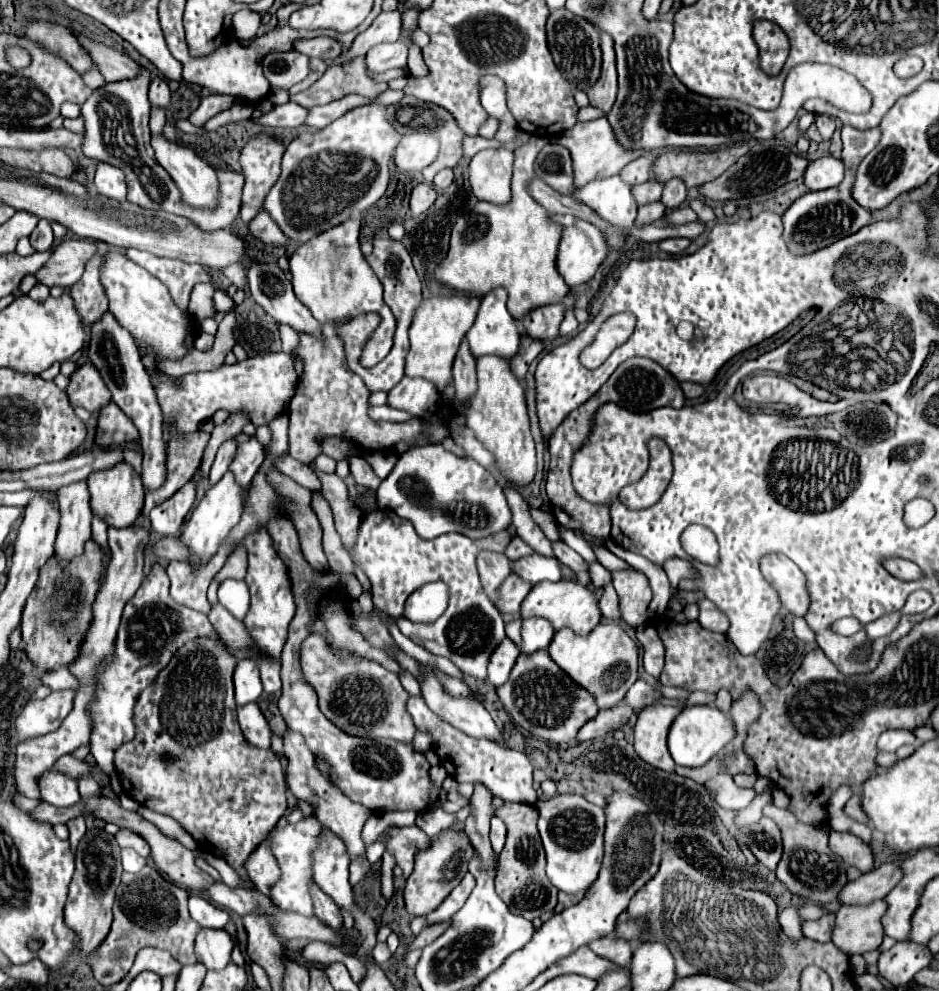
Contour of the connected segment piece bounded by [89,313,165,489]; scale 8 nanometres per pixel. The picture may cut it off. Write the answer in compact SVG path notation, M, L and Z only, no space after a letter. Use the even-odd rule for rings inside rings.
M105 313L99 321L95 321L89 329L89 359L101 373L105 385L111 391L111 399L119 405L121 411L135 423L141 431L141 451L143 451L143 485L153 489L165 481L165 443L161 437L161 407L157 403L155 389L151 379L141 363L137 343L133 335L113 317L113 313Z

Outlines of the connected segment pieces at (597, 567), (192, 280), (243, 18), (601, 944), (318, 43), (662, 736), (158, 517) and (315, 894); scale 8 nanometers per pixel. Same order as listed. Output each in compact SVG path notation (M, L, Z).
M591 563L589 575L591 575L591 581L595 587L605 587L611 583L611 571L607 571L601 563Z
M127 249L125 251L131 261L137 265L143 265L153 277L157 277L171 293L175 305L181 311L187 311L189 305L189 293L195 283L207 283L211 281L211 275L201 265L185 265L177 259L163 259L145 251Z
M245 9L245 11L237 11L233 15L233 29L235 29L237 39L243 39L243 41L255 39L259 27L261 27L261 15L259 13Z
M603 937L603 939L597 939L593 943L589 943L589 949L595 951L597 955L613 961L613 963L619 963L619 965L629 965L631 963L631 957L633 957L633 951L631 951L631 945L627 941L621 941L621 939L613 939L613 937Z
M315 37L315 39L297 39L293 45L295 51L305 53L309 57L331 57L335 59L339 55L339 45L337 41L329 39L329 37Z
M655 705L643 709L637 715L637 723L635 723L635 735L633 735L635 753L651 767L667 773L675 771L675 763L667 749L667 731L677 715L679 709Z
M191 479L173 497L151 509L149 519L153 531L161 535L179 535L185 515L191 511L195 499L197 499L197 481Z
M315 883L309 887L309 891L311 891L311 899L313 899L313 913L315 913L321 921L325 921L329 927L341 931L341 927L343 927L343 917L341 917L341 913L339 913L339 907L335 905L335 901L333 901L329 895L325 895Z

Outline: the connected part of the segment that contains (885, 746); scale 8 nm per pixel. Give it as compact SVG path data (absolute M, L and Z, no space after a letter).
M889 729L879 737L879 751L891 751L895 753L899 747L903 745L911 745L915 741L915 735L911 731L903 731L903 729Z

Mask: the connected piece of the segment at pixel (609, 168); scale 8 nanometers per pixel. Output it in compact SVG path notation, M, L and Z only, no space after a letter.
M605 117L585 121L585 123L577 123L573 129L557 135L555 141L571 151L573 173L575 173L573 183L577 187L583 187L583 185L587 185L589 181L595 181L595 179L605 179L605 177L617 175L621 171L621 167L625 167L629 161L633 161L633 159L637 159L641 155L637 151L623 149L617 143L617 139L613 137L613 129L609 129L609 121Z

